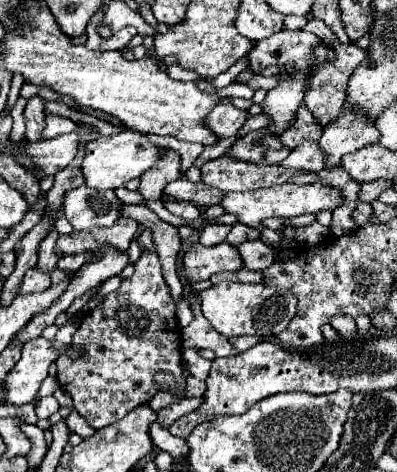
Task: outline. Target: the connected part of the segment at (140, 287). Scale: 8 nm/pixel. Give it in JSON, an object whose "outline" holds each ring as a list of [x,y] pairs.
{"outline":[[[141,228],[137,242],[143,248],[143,252],[135,262],[135,274],[123,280],[117,292],[111,292],[109,296],[105,296],[103,302],[97,304],[97,308],[91,310],[81,320],[77,332],[73,334],[67,354],[61,354],[57,360],[57,382],[61,390],[73,398],[75,410],[95,430],[115,424],[117,420],[127,416],[135,406],[147,404],[157,392],[153,382],[153,374],[157,370],[171,372],[179,380],[179,384],[185,384],[183,362],[181,362],[181,336],[179,336],[179,324],[175,318],[175,302],[161,276],[161,264],[157,258],[157,248],[153,242],[151,228]]]}

